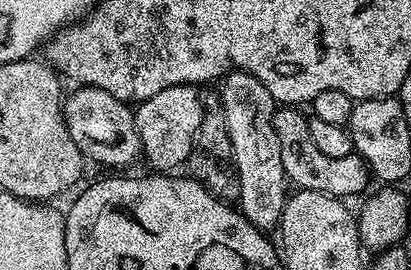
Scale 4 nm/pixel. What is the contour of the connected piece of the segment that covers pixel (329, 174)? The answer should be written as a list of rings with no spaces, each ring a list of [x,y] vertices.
[[[281,106],[273,114],[275,134],[279,138],[279,158],[283,158],[286,181],[303,192],[318,192],[338,198],[359,195],[371,181],[364,158],[356,154],[347,158],[327,158],[327,154],[322,154],[315,142],[311,142],[310,117],[301,112],[304,111],[297,106]]]

